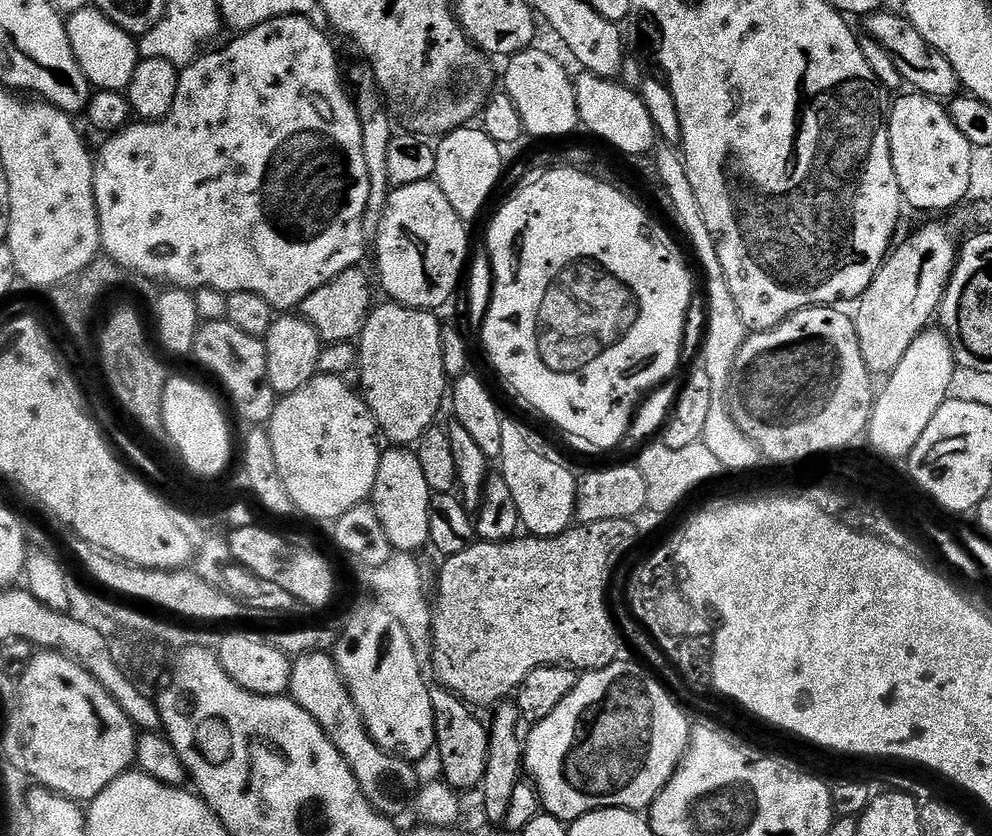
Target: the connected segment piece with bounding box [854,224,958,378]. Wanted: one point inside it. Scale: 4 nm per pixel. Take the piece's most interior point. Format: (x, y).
(905, 296)

